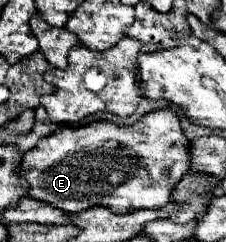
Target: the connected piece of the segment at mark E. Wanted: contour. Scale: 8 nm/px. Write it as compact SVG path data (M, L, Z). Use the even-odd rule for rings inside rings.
M172 109L146 113L134 125L116 125L110 121L92 121L80 127L62 127L42 139L32 151L22 157L22 175L30 185L30 197L68 213L80 213L94 205L110 207L114 213L130 209L162 209L170 203L178 181L190 173L190 141L184 135L182 123Z

